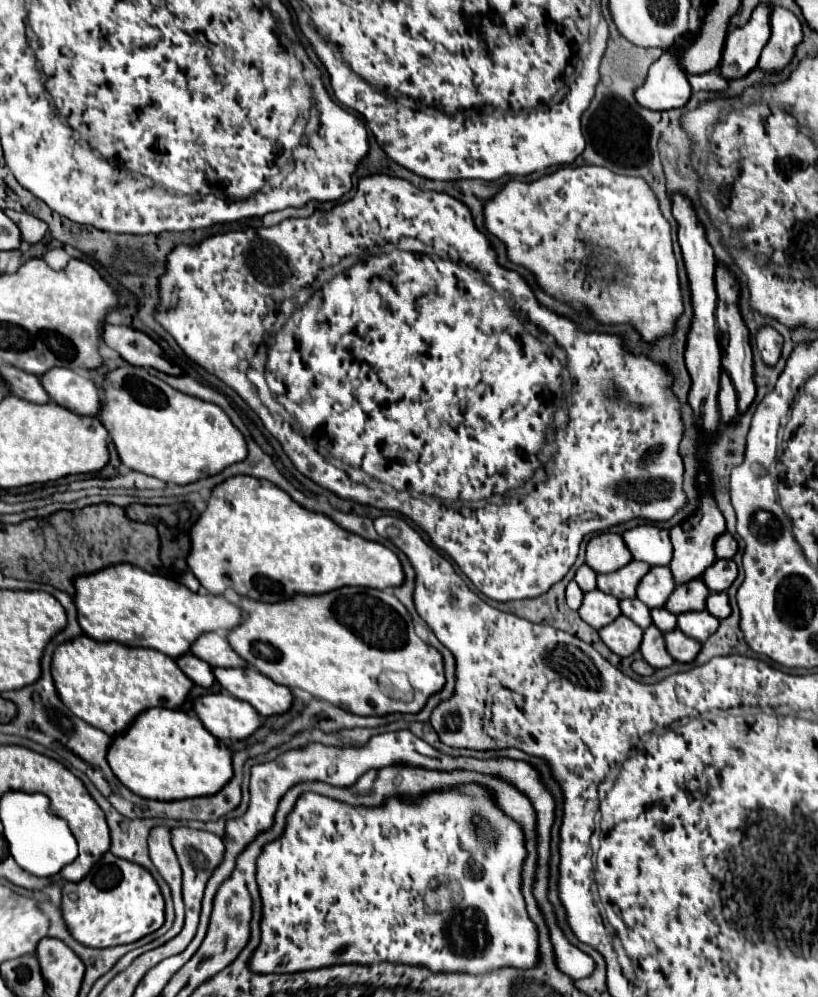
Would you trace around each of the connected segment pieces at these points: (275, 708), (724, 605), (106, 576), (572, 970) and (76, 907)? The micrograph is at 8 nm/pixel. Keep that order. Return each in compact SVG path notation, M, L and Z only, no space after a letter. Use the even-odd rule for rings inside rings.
M215 668L213 672L227 692L249 702L261 716L285 714L293 704L287 686L275 684L253 668Z
M713 592L707 598L707 610L715 616L715 618L727 618L731 614L731 606L729 606L729 598L725 592Z
M117 564L97 572L97 576L79 576L75 580L75 606L83 632L99 642L119 642L129 648L153 648L171 658L181 658L191 652L193 642L205 632L233 630L241 622L241 608L227 602L223 596L209 592L191 592L185 584L169 580L159 574L147 574L131 564Z
M553 920L553 924L547 924L547 926L549 926L549 938L553 944L557 970L573 980L587 978L593 972L595 962L585 952L581 952L579 948L575 948L573 944L567 942L567 938L563 936L563 932L555 924L555 920Z
M107 852L83 882L67 882L67 886L63 886L61 912L77 942L89 948L109 948L131 944L159 930L165 922L165 900L149 870ZM73 890L77 896L75 902L69 898Z

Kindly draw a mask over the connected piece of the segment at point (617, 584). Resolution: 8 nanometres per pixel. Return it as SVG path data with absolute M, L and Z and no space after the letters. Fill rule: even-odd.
M629 562L627 566L609 572L609 574L597 574L597 588L605 594L611 594L619 600L623 598L635 598L635 590L639 580L649 572L649 564L645 562Z

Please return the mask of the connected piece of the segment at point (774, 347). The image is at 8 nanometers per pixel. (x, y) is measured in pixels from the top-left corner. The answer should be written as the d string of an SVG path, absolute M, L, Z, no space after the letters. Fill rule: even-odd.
M761 326L755 334L755 344L757 344L757 350L763 358L765 364L775 364L781 356L781 346L783 346L783 338L781 334L771 328L771 326Z

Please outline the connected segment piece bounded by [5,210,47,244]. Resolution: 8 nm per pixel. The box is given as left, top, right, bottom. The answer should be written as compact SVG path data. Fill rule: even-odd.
M7 210L5 214L21 228L21 238L23 238L25 244L39 242L47 232L47 224L43 220L39 220L39 218L35 218L35 216L13 212L13 210Z

